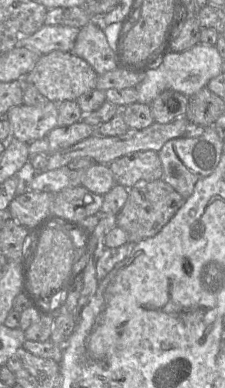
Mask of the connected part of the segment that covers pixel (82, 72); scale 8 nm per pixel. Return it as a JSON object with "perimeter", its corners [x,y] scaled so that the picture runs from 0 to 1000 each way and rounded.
{"perimeter":[[[231,131],[182,142],[147,178],[98,206],[151,219],[222,263],[338,260],[360,245],[427,229],[436,193],[364,149],[316,134]]]}

